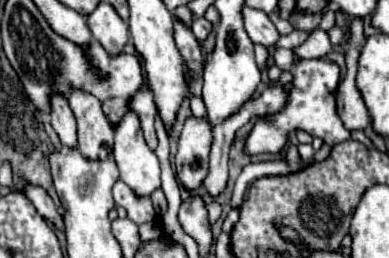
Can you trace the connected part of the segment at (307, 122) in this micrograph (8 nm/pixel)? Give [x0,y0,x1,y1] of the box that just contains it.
[246,48,350,154]

